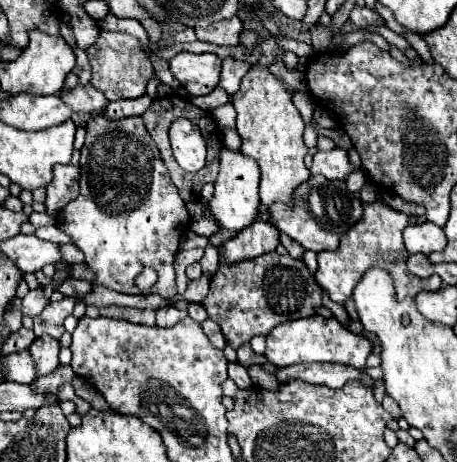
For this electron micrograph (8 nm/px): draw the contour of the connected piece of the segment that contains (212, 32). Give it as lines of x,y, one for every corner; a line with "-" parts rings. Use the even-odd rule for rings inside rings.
232,17
228,21
218,21
208,27
196,27
194,31
200,41
208,41
216,45
238,45
242,23
238,17

